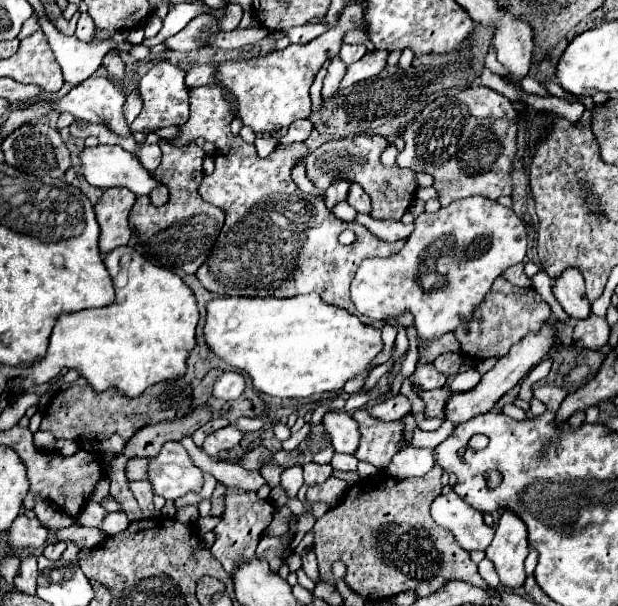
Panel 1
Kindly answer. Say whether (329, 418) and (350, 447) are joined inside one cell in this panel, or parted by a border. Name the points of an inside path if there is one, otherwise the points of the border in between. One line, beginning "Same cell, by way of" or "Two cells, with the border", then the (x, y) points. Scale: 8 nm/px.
Same cell, by way of (341, 433)

